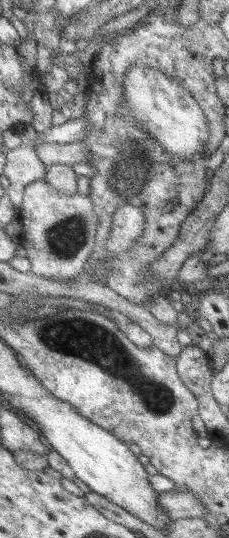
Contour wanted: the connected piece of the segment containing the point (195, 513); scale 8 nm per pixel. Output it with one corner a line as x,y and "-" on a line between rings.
170,490
158,495
158,506
164,512
164,516
168,516
168,520
178,520
181,518
203,518
204,515
210,514
196,496
192,496
190,492
176,492

